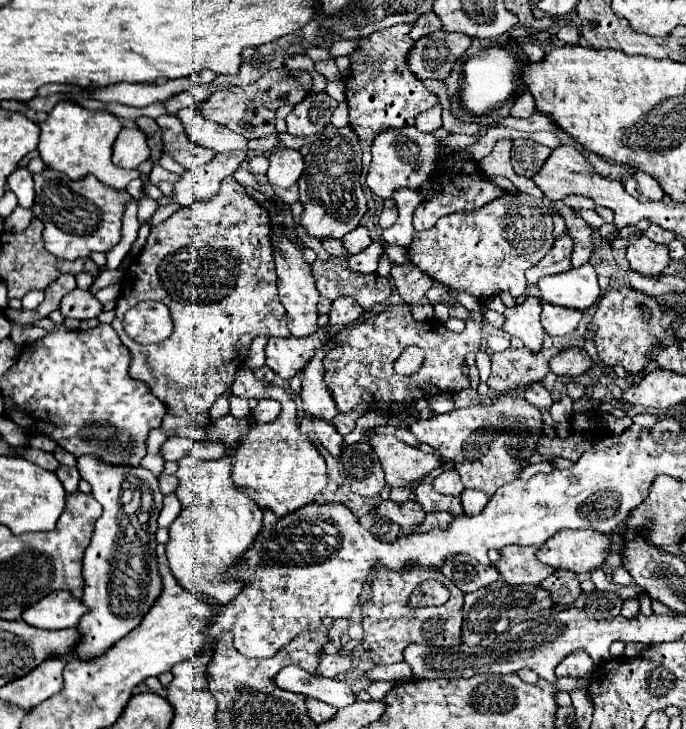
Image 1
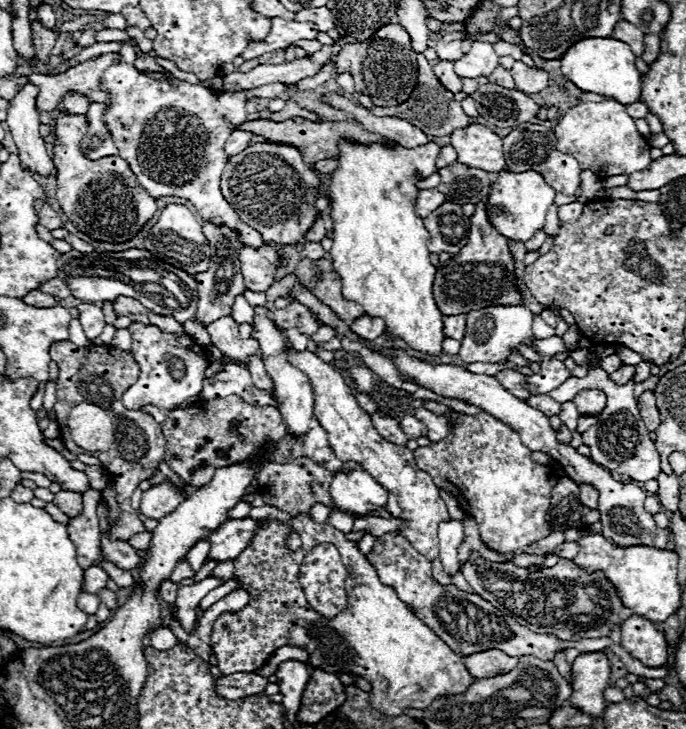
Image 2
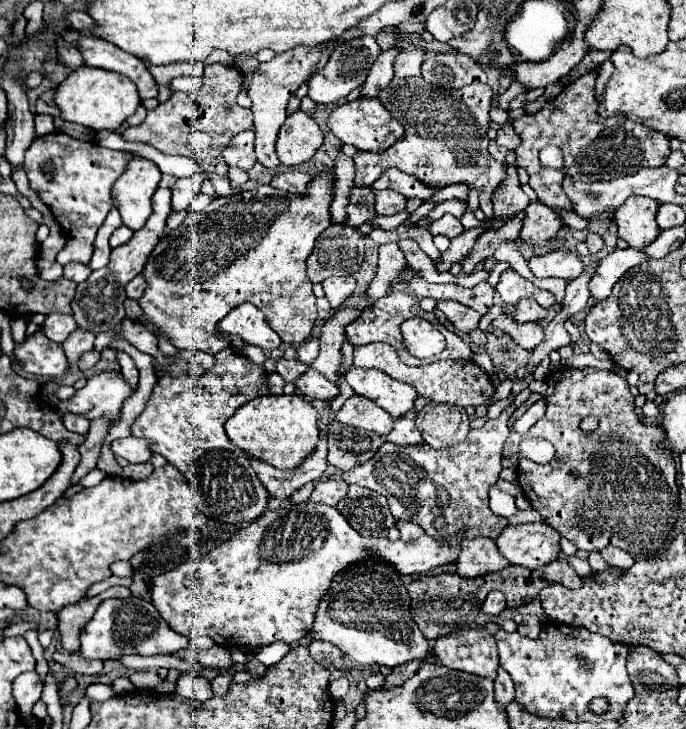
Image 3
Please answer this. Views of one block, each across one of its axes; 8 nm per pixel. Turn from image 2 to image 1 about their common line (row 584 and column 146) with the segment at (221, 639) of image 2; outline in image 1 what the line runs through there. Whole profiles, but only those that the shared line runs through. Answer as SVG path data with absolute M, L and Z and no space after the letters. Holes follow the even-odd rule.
M226 178L214 198L206 202L194 202L194 206L182 208L162 224L152 226L142 252L124 272L122 294L118 298L112 328L118 332L122 344L126 344L130 350L130 376L144 382L174 416L206 414L224 394L224 390L232 386L234 376L244 364L246 352L256 336L290 336L286 326L286 308L280 304L277 296L277 276L273 251L268 248L266 215L267 210L246 194L244 186L240 186L234 178ZM142 300L168 304L174 330L170 338L160 344L136 344L122 330L124 312Z

